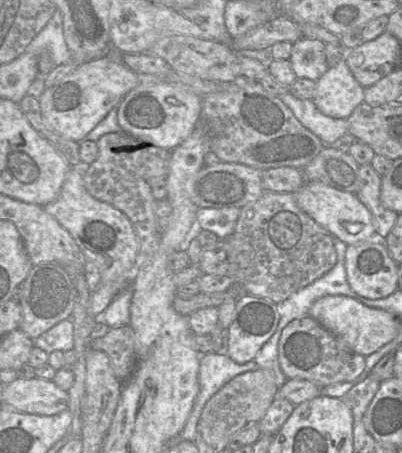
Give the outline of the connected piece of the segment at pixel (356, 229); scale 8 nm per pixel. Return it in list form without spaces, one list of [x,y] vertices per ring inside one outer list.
[[[306,181],[298,191],[290,194],[293,194],[301,210],[345,244],[352,245],[377,238],[369,210],[355,194],[334,189],[318,181]]]

